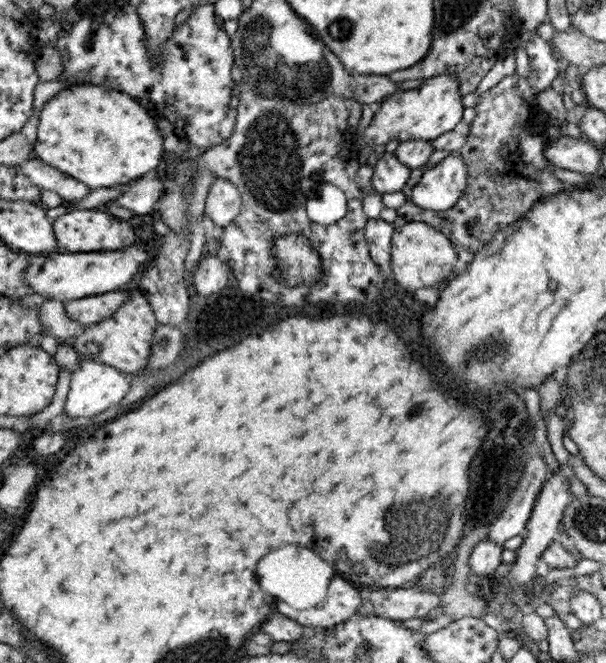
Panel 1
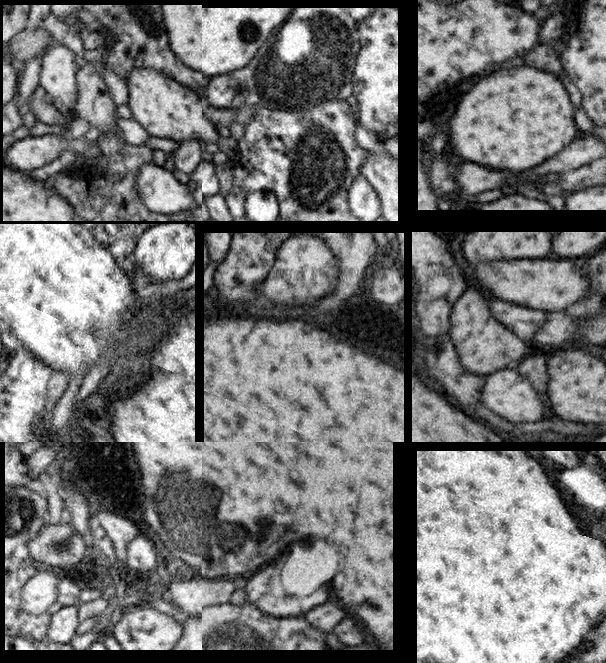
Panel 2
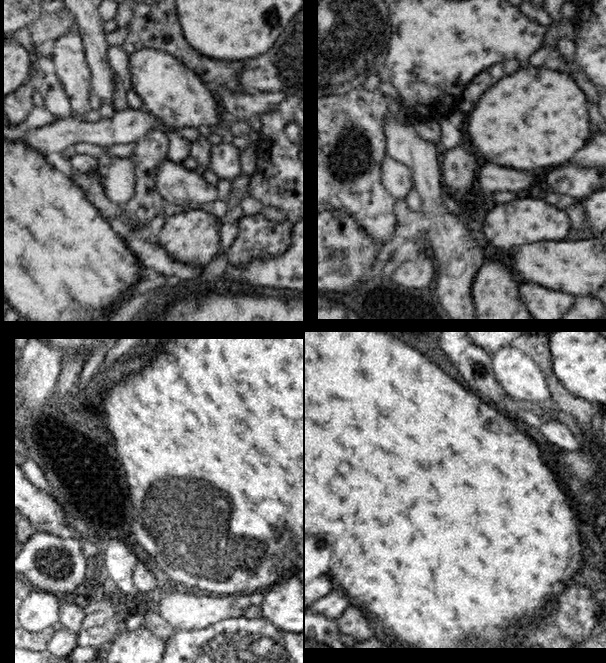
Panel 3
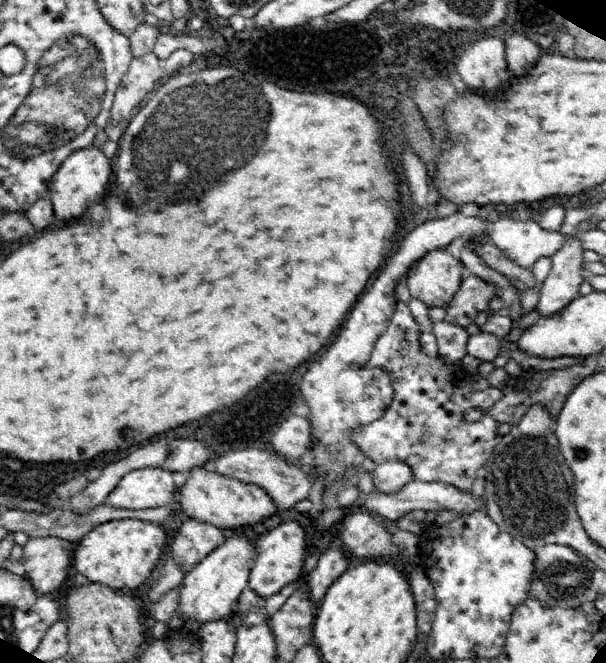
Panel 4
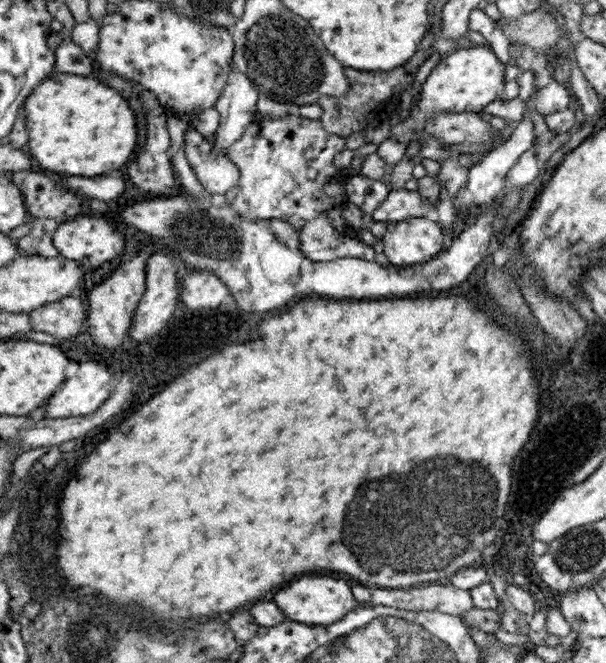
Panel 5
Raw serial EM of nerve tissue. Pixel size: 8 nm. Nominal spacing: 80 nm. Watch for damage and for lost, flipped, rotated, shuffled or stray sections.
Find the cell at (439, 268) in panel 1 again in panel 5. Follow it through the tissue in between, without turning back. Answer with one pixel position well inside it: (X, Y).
(417, 240)

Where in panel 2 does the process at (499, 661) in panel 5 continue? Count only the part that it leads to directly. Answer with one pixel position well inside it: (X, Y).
(145, 636)

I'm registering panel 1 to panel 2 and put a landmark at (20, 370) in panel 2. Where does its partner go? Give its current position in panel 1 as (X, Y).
(589, 363)

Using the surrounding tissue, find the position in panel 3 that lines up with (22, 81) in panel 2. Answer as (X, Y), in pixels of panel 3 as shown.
(34, 69)

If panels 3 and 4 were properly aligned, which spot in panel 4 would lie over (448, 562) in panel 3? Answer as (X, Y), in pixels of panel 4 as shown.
(19, 331)

